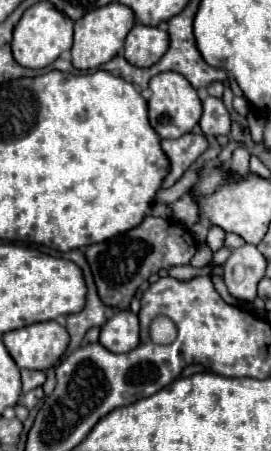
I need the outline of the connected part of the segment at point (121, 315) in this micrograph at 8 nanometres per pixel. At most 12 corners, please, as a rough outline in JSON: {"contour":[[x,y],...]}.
{"contour":[[116,312],[100,328],[110,352],[130,352],[140,344],[138,316]]}

